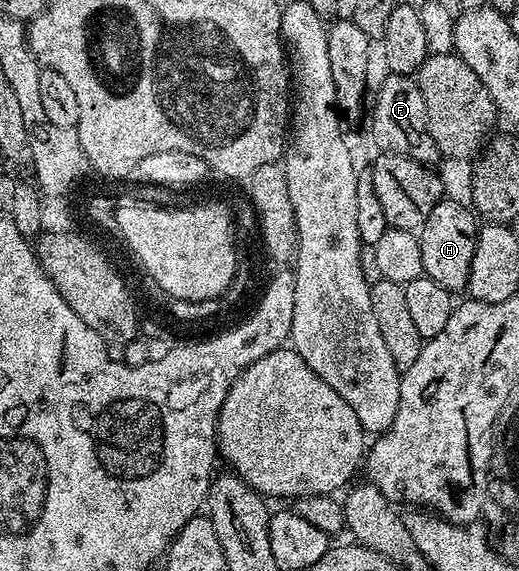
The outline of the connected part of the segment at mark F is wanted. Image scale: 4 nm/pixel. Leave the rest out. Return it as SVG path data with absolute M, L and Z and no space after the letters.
M390 73L382 81L378 94L374 97L374 110L369 110L370 137L374 140L375 150L384 153L399 153L405 157L411 157L421 165L433 166L434 160L439 160L440 154L432 135L428 131L428 111L424 107L424 95L420 95L420 87L413 76L405 73Z

